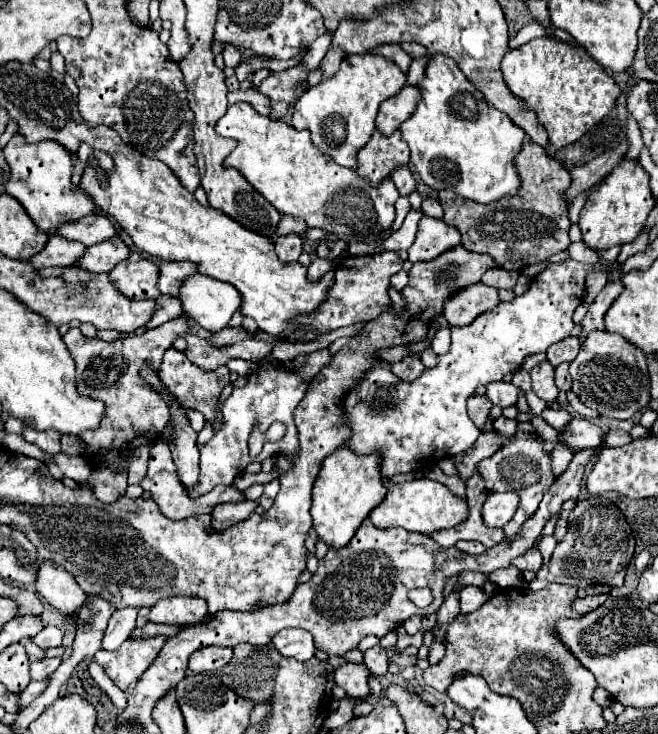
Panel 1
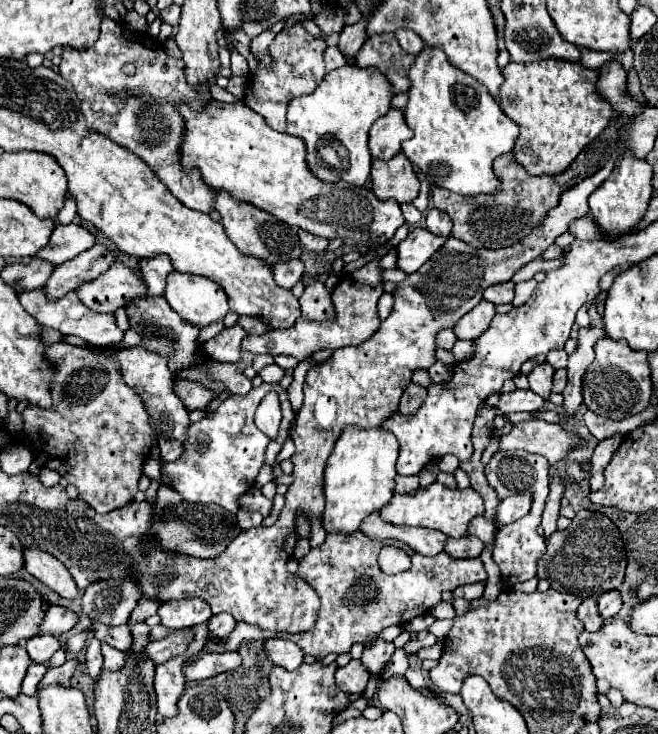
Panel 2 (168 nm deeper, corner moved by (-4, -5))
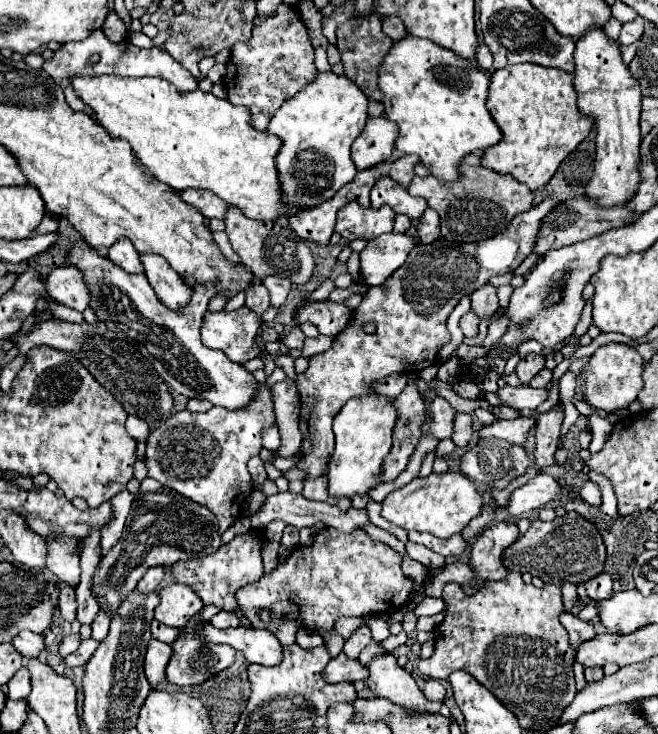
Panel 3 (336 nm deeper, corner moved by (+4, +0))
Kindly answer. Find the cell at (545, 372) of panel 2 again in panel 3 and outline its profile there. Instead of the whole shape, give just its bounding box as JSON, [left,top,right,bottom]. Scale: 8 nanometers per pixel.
[516,354,544,384]

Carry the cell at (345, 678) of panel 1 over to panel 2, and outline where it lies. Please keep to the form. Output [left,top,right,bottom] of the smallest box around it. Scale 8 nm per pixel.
[336,661,370,695]

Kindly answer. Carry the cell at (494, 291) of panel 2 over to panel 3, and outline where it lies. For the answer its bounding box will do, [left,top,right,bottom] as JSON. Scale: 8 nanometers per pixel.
[472,284,500,320]

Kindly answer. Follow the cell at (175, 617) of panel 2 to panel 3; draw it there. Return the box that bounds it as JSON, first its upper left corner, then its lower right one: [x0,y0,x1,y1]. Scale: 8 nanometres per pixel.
[154,584,204,628]

